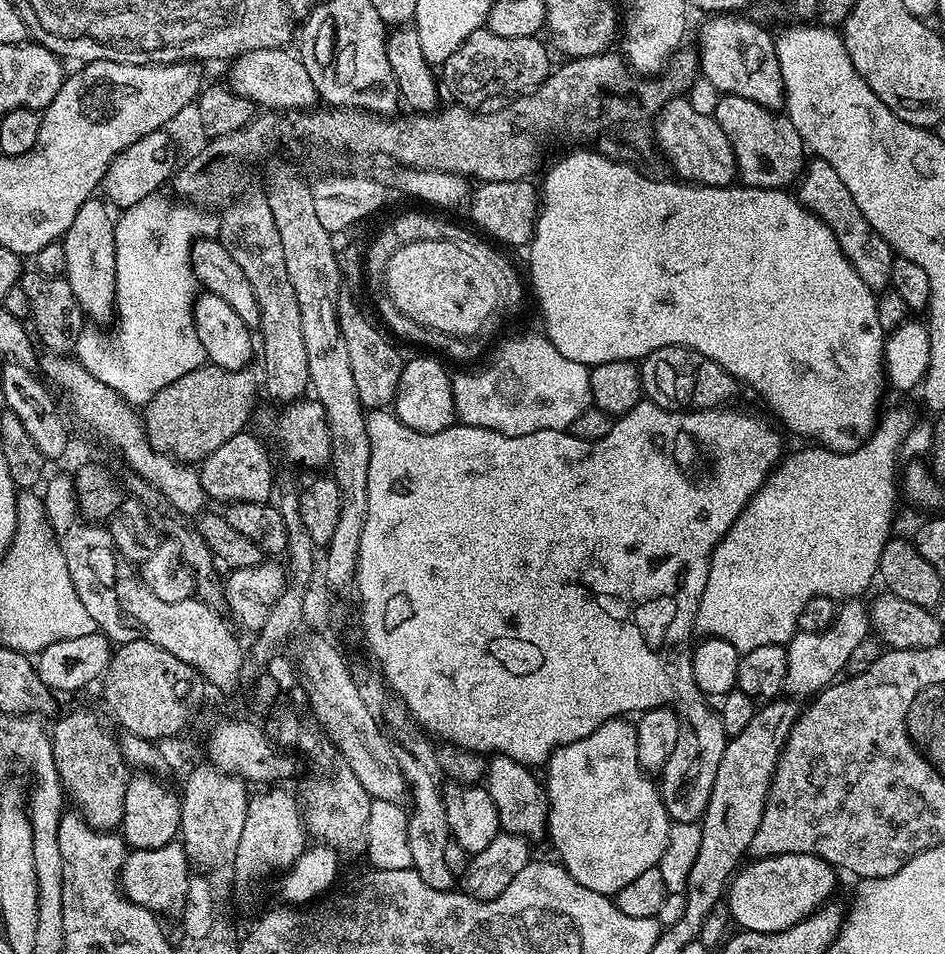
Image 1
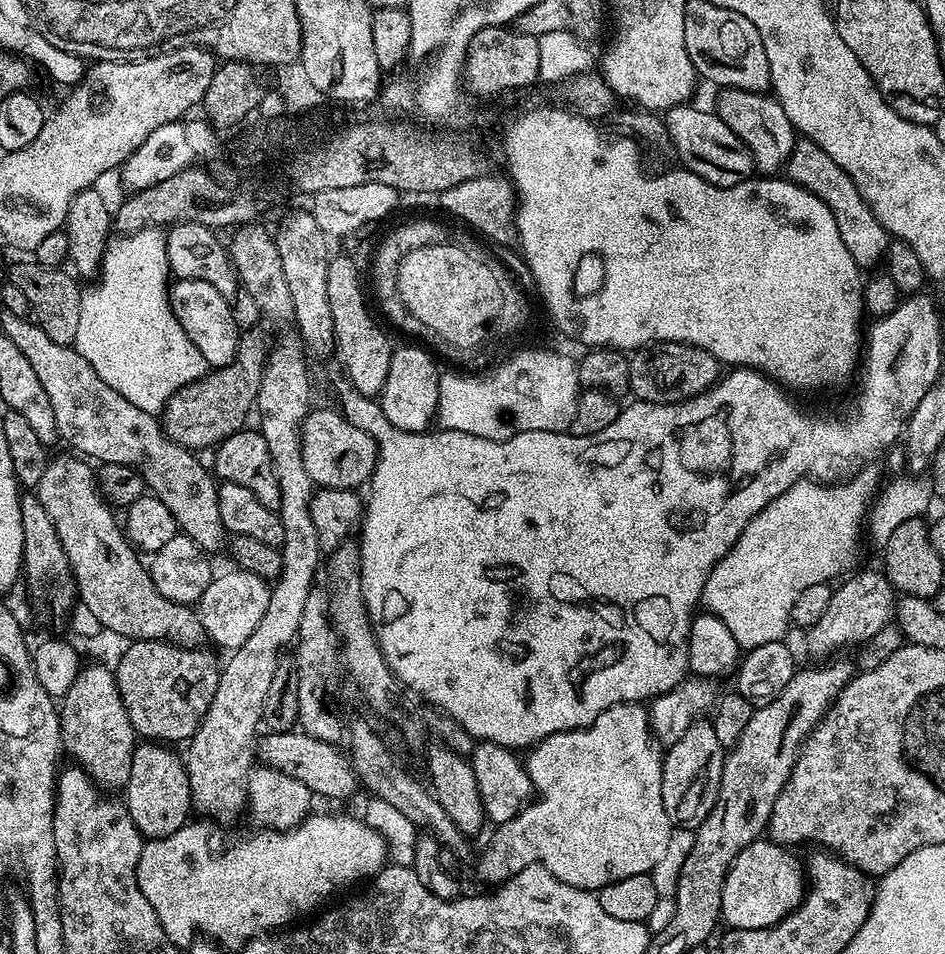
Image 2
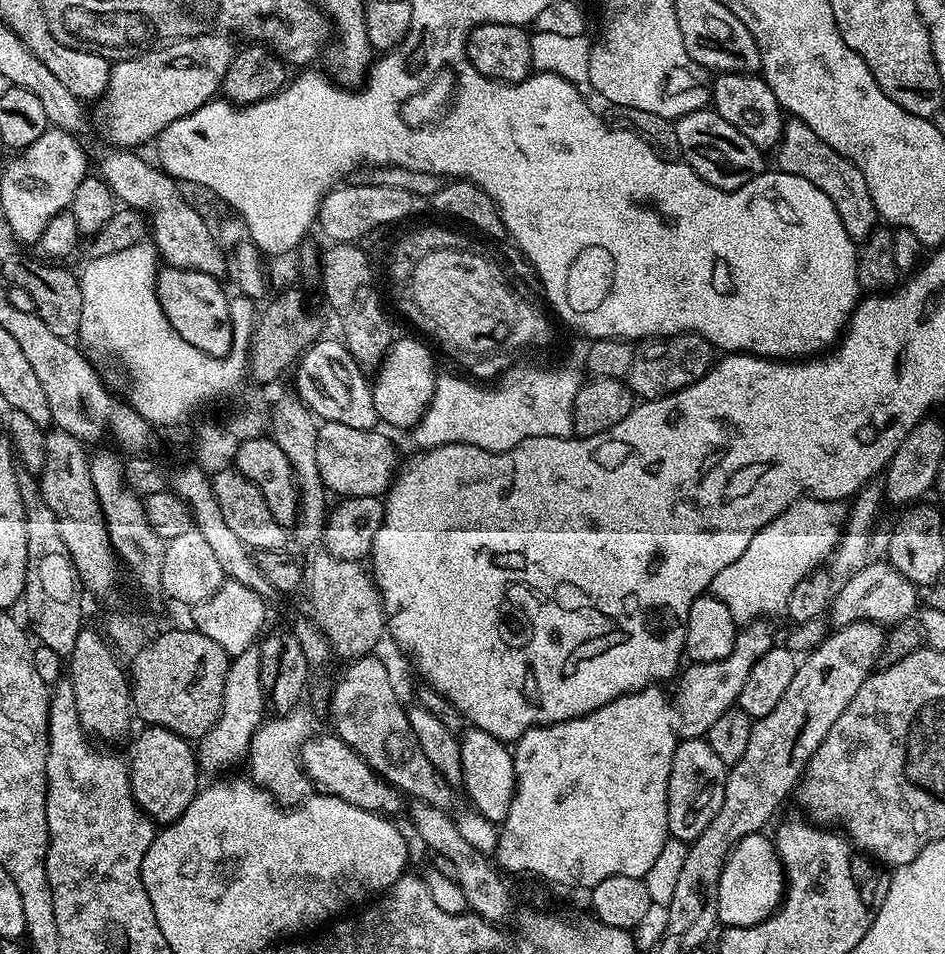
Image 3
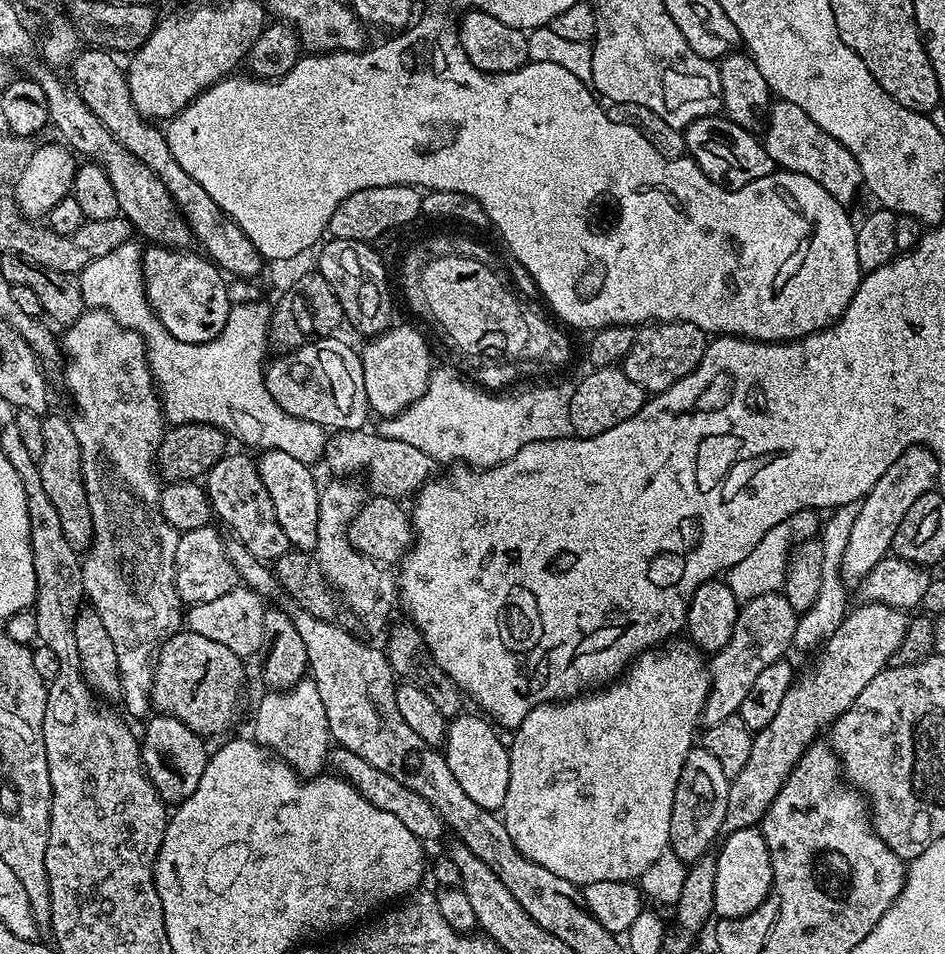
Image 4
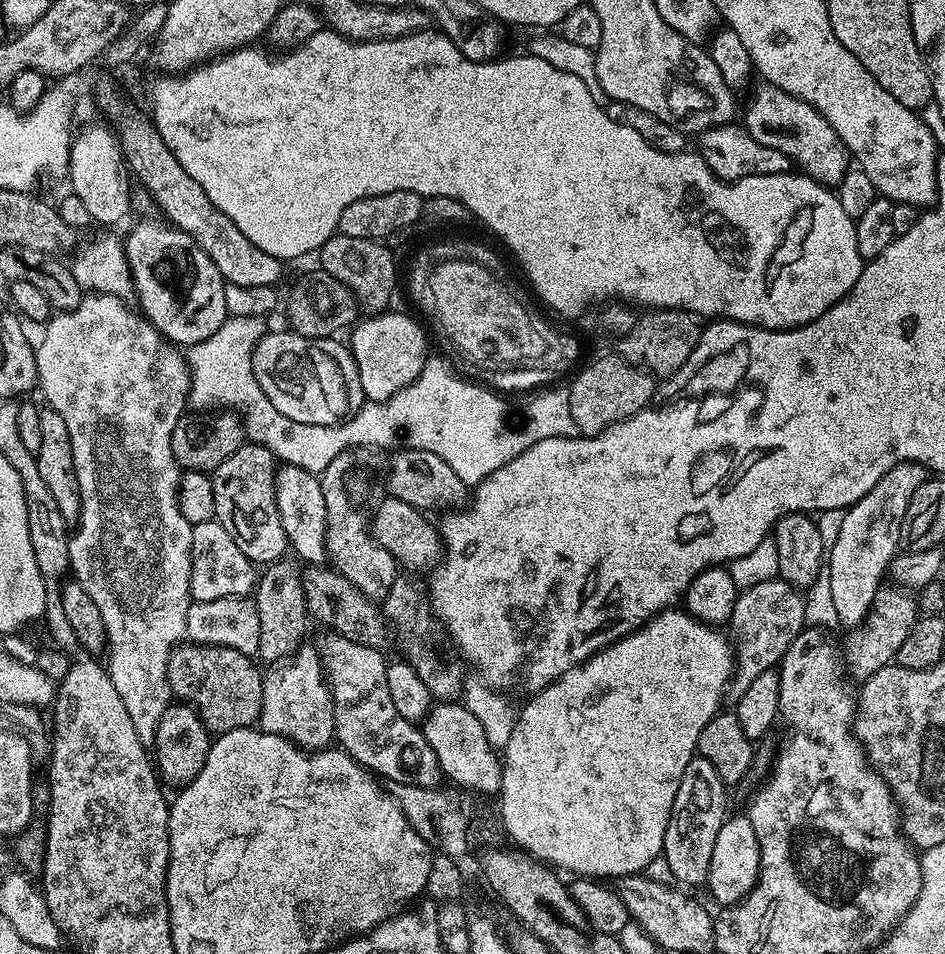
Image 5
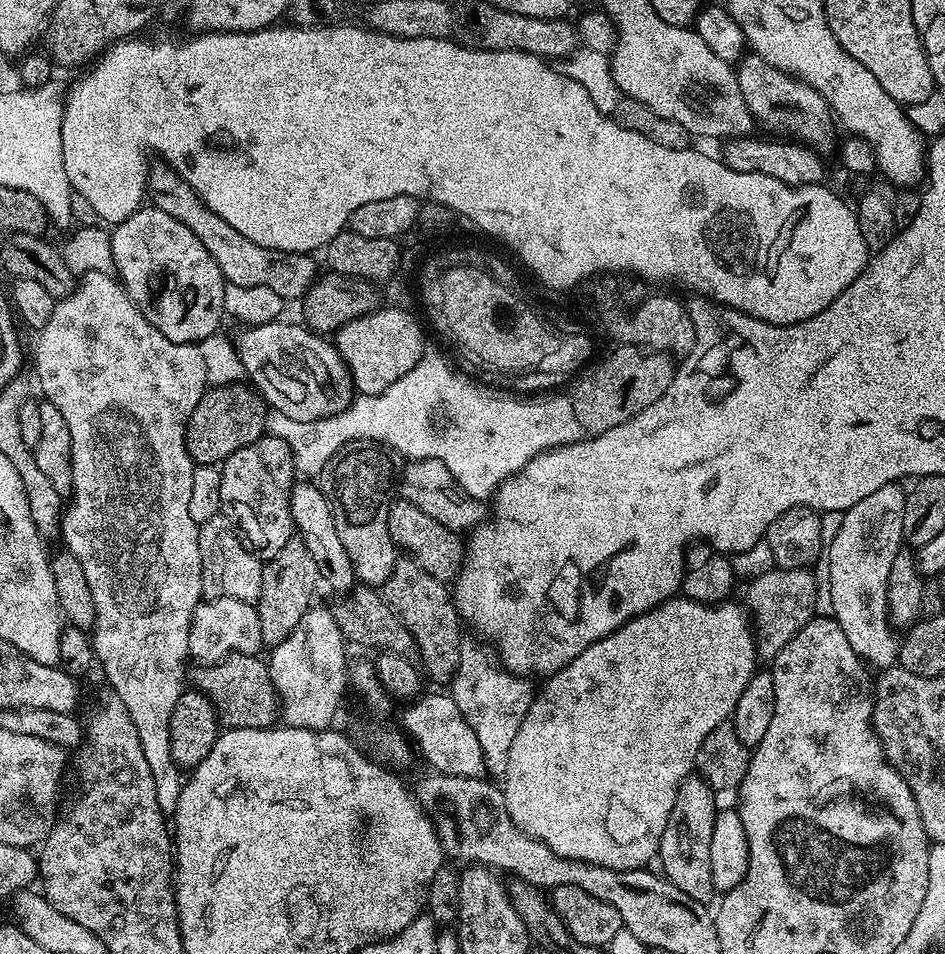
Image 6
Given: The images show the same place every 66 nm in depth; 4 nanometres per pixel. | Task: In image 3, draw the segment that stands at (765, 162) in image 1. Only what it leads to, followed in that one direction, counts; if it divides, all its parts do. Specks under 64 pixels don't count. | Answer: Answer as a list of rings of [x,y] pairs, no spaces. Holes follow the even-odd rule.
[[[722,72],[711,81],[711,86],[710,104],[719,116],[742,130],[742,134],[746,134],[746,138],[750,138],[754,146],[762,150],[775,149],[784,133],[786,113],[778,98],[774,98],[774,90],[770,90],[763,75],[751,72]]]

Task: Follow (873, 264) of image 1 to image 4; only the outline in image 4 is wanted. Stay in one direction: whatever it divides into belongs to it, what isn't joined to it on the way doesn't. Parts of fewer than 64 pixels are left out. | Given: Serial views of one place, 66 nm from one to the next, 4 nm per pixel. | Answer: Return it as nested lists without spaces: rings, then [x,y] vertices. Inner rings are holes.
[[[777,99],[769,107],[762,143],[770,158],[774,158],[777,169],[801,172],[806,174],[806,178],[814,178],[814,182],[818,182],[818,186],[822,186],[822,190],[826,190],[830,198],[839,204],[851,205],[856,191],[861,191],[864,179],[854,154],[850,154],[842,142],[830,138],[830,134],[826,134],[826,130],[822,130],[822,126],[818,126],[818,122],[814,122],[806,110],[802,110],[802,106],[794,106],[794,102]]]

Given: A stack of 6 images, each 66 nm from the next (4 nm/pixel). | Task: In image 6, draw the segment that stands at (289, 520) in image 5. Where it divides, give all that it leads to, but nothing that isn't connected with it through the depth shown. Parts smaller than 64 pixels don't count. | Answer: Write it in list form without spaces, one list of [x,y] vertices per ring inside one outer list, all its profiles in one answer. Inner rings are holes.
[[[300,482],[292,489],[290,498],[290,514],[292,515],[292,527],[298,533],[298,539],[310,550],[311,557],[314,558],[318,568],[320,580],[324,584],[328,583],[336,594],[347,594],[357,587],[358,579],[355,572],[354,562],[350,560],[350,555],[346,554],[346,549],[342,546],[342,541],[338,538],[337,527],[334,524],[334,514],[331,512],[331,503],[325,498],[323,491],[312,482]]]

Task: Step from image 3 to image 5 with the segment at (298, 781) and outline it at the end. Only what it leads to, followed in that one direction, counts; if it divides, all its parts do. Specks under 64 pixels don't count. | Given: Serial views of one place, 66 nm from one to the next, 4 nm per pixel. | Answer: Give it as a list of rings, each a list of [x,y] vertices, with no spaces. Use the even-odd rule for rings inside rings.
[[[308,642],[300,644],[292,656],[283,662],[277,663],[272,673],[264,676],[262,688],[262,710],[258,721],[259,727],[270,734],[278,734],[282,738],[291,740],[298,747],[305,750],[319,750],[329,747],[336,735],[334,722],[334,702],[332,691],[328,689],[328,681],[324,674],[324,661],[315,647],[311,648]]]

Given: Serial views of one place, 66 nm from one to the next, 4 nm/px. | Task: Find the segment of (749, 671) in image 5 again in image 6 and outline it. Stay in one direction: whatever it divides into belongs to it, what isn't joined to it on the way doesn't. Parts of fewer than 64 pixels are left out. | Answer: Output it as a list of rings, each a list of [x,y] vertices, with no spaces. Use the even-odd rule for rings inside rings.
[[[773,568],[766,574],[749,581],[745,605],[752,615],[757,655],[763,661],[771,661],[815,615],[816,580],[809,569]],[[765,659],[765,660],[764,660]]]

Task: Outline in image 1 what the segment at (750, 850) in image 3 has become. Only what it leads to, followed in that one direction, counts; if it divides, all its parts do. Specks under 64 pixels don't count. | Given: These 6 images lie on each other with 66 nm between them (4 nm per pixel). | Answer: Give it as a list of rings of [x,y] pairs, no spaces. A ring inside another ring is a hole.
[[[778,854],[761,856],[751,862],[753,864],[745,863],[733,875],[726,889],[726,905],[729,914],[736,919],[737,929],[745,932],[781,932],[802,922],[833,899],[832,891],[836,888],[838,872],[822,858],[810,854]]]

